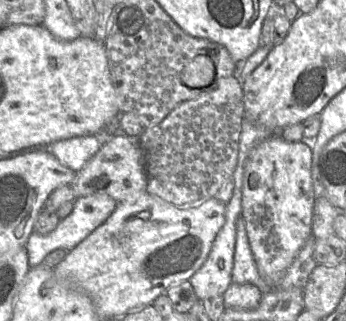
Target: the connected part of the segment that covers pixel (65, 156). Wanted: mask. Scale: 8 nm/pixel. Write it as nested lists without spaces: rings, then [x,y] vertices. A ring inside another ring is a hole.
[[[82,135],[53,142],[44,149],[53,154],[63,166],[78,172],[100,147],[94,135]]]

